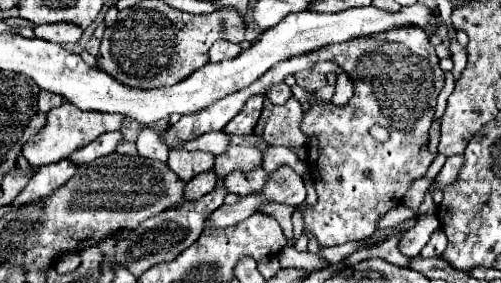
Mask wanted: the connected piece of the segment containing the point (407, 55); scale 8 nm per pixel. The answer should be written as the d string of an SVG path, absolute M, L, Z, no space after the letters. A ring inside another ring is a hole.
M398 26L398 30L388 30L386 34L374 34L374 38L354 38L354 42L344 42L338 46L324 46L322 50L314 50L310 54L302 54L298 58L280 62L278 66L270 68L262 78L258 78L258 82L252 82L248 88L228 94L226 98L220 98L212 106L198 110L198 114L182 116L178 124L170 126L170 130L164 132L164 142L168 144L168 148L180 148L180 142L192 140L204 132L222 130L224 124L230 122L230 118L234 118L238 110L242 110L244 102L250 96L266 94L266 88L270 90L270 86L282 84L288 74L310 70L310 66L320 60L336 62L354 82L354 98L350 98L346 106L334 106L332 102L324 102L316 96L314 90L308 90L308 106L302 106L302 132L306 134L308 162L312 166L314 186L318 194L318 202L314 206L302 204L304 232L310 232L312 236L316 236L322 248L330 248L330 246L346 244L350 240L364 240L372 236L376 230L376 220L384 216L390 208L402 204L402 196L406 194L408 186L416 178L422 178L434 160L432 152L428 150L428 144L430 144L428 128L434 118L436 98L440 90L444 88L444 72L438 66L438 56L424 30L414 30L414 26ZM374 124L390 132L390 138L386 142L376 142L370 136L368 130Z

